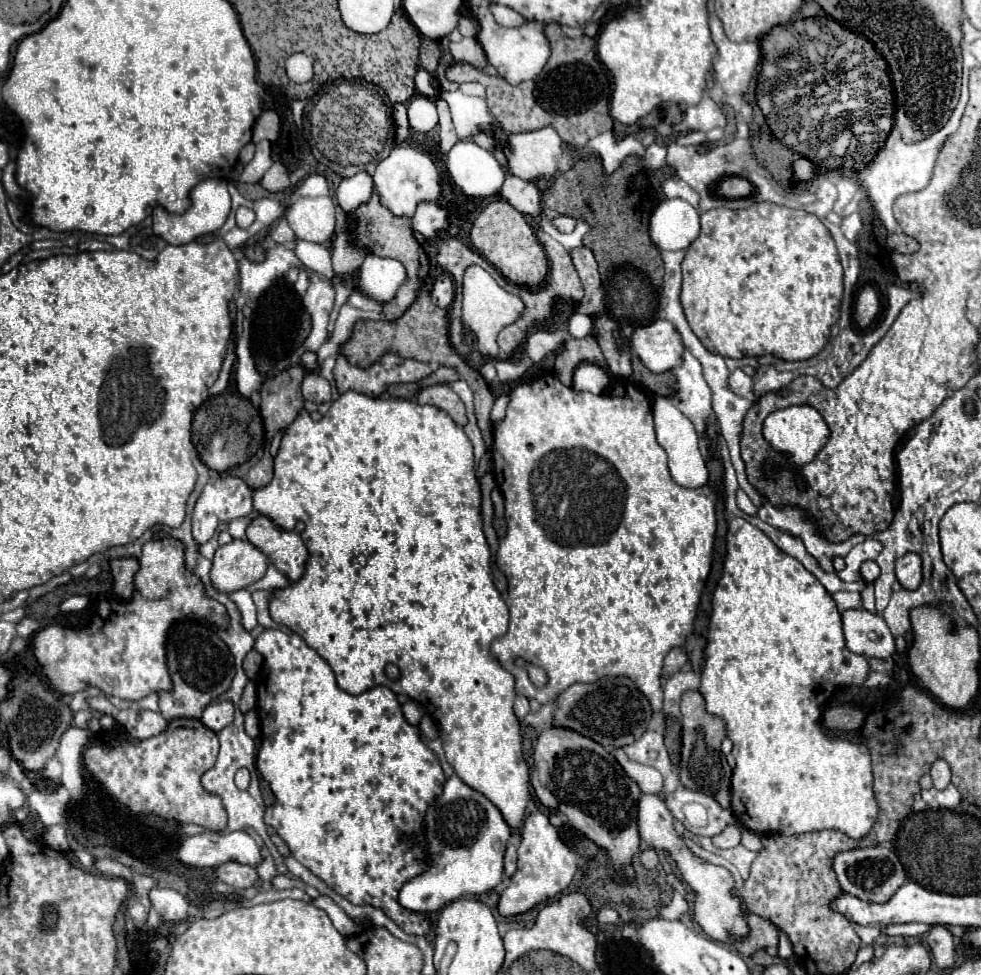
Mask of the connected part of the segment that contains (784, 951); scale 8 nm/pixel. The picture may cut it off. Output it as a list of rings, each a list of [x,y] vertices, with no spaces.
[[[783,931],[777,933],[779,935],[779,945],[777,945],[777,951],[779,951],[779,957],[781,959],[787,959],[793,955],[793,947],[791,947],[791,941],[787,939],[787,935]]]

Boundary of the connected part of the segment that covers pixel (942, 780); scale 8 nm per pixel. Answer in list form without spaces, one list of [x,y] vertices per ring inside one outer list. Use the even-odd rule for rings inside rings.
[[[937,759],[933,765],[931,765],[931,779],[933,779],[933,785],[937,789],[945,789],[949,783],[951,783],[951,769],[947,765],[947,761],[943,759]]]

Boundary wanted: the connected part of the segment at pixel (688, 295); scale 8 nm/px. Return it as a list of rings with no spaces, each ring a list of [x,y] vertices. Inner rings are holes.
[[[755,203],[749,209],[711,209],[701,215],[701,233],[687,247],[681,263],[681,305],[691,331],[715,355],[741,359],[775,355],[785,361],[803,361],[817,355],[829,329],[839,319],[843,295],[843,267],[827,227],[803,209],[773,203]]]

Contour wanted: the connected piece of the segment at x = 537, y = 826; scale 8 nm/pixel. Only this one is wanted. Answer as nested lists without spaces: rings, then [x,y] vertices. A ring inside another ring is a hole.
[[[535,811],[525,819],[519,831],[517,853],[519,853],[517,873],[509,879],[509,885],[501,891],[501,897],[497,903],[497,911],[503,917],[525,913],[537,903],[557,897],[561,891],[567,889],[567,885],[571,883],[573,875],[579,869],[575,853],[569,851],[569,847],[565,847],[565,843],[559,839],[557,829],[549,823],[547,815],[543,815],[541,811]]]

